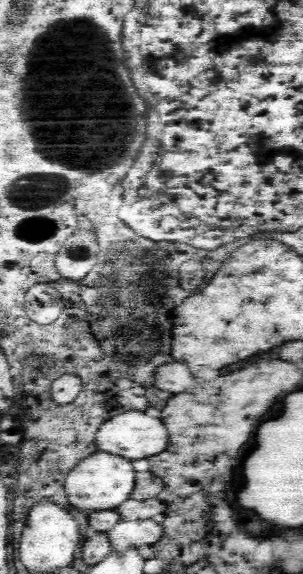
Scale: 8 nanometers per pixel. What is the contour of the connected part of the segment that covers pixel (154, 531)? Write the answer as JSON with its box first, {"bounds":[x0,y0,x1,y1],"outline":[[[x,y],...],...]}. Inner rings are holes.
{"bounds":[107,519,163,553],"outline":[[[153,519],[141,521],[119,521],[113,529],[107,531],[107,537],[113,545],[113,553],[129,551],[129,547],[141,547],[157,543],[163,535],[163,527]]]}

